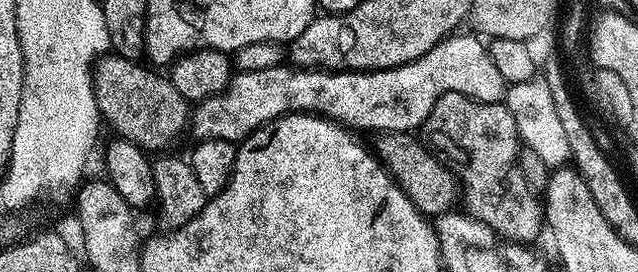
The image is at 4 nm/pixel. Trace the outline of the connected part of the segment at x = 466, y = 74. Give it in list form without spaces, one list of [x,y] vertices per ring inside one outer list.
[[[458,35],[447,36],[435,48],[428,50],[428,54],[399,68],[375,72],[328,72],[279,66],[272,70],[238,72],[231,75],[226,88],[218,94],[193,105],[188,116],[188,132],[194,135],[195,141],[241,142],[262,124],[292,112],[308,112],[359,133],[413,133],[421,129],[428,114],[432,114],[432,106],[436,106],[441,96],[449,92],[489,104],[499,103],[505,97],[508,85],[504,78],[500,78],[496,62],[492,62],[489,47],[477,35]]]

